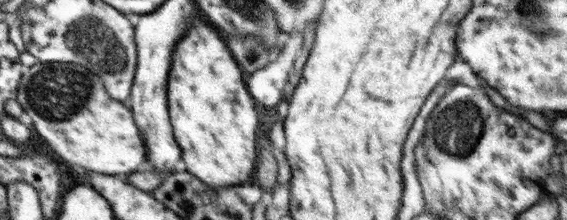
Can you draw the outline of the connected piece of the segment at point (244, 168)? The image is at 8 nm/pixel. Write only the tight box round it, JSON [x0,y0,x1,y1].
[169,16,259,190]

